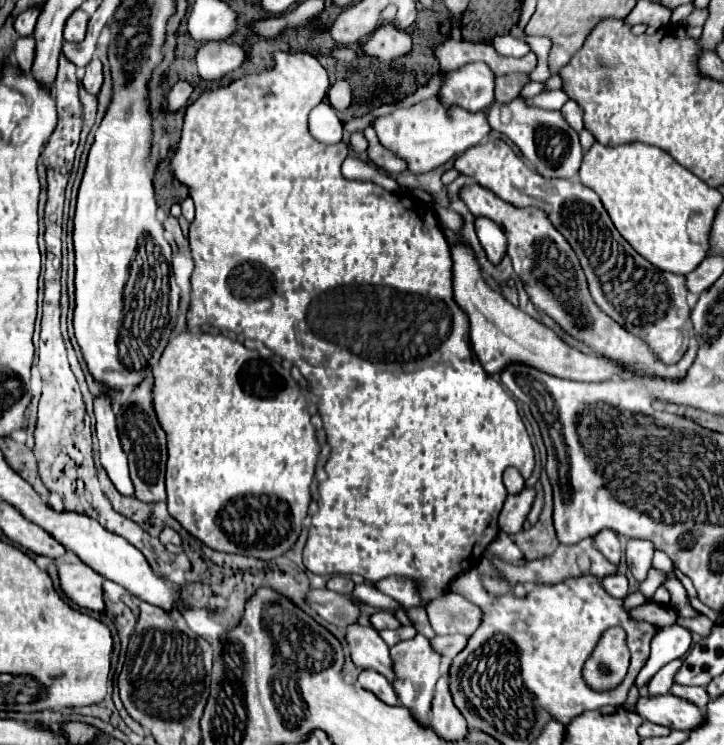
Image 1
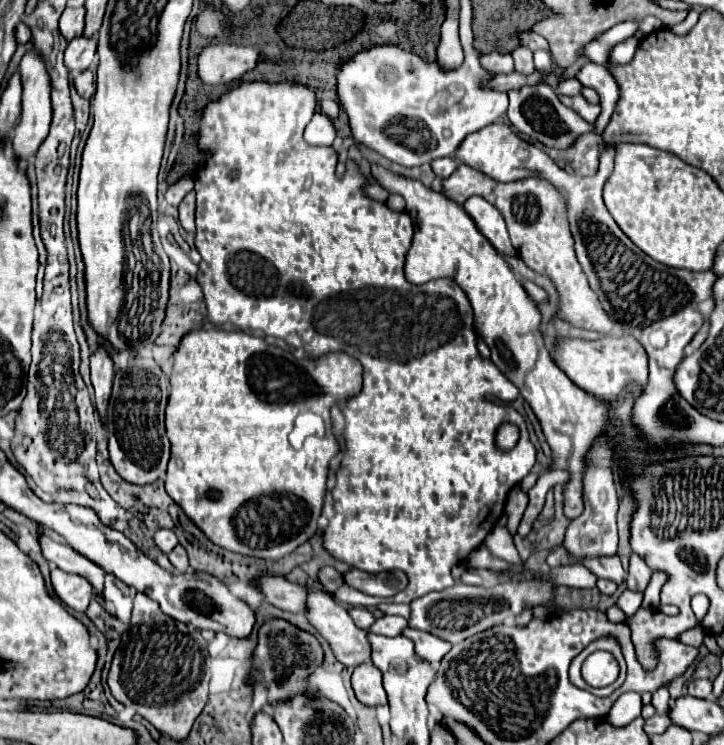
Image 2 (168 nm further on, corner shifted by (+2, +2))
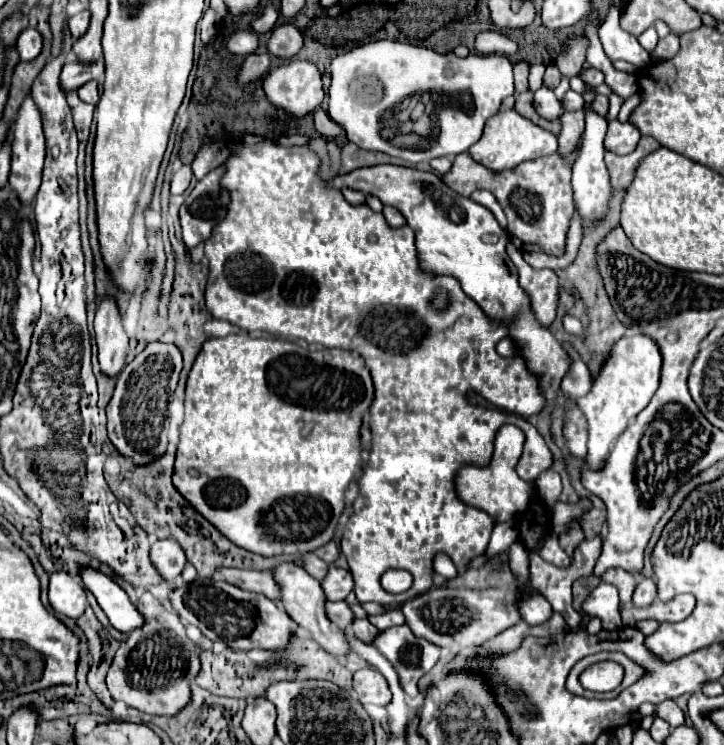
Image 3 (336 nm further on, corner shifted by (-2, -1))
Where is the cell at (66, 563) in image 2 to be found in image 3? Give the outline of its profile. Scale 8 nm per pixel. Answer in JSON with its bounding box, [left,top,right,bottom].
[80,567,146,633]

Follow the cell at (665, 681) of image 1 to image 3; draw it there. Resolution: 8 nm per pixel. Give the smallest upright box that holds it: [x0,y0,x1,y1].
[656,701,684,729]

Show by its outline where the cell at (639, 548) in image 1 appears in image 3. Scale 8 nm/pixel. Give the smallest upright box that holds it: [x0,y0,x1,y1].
[634,579,656,607]

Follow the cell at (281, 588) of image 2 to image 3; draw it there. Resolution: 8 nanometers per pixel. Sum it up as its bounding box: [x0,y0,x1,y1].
[216,567,280,601]

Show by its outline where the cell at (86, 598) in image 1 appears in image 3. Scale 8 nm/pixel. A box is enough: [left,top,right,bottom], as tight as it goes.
[48,571,86,619]

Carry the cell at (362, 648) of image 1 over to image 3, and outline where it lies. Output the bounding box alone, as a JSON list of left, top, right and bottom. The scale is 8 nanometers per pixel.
[272,561,350,655]

